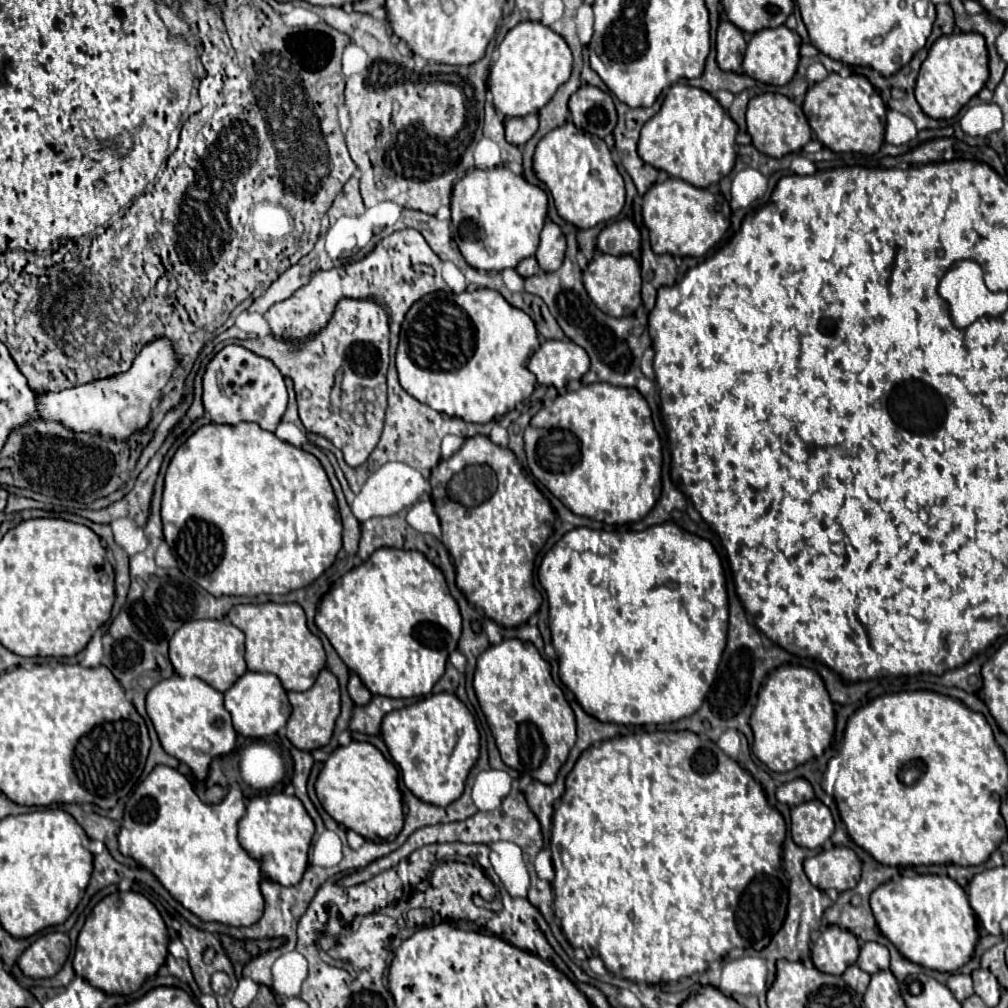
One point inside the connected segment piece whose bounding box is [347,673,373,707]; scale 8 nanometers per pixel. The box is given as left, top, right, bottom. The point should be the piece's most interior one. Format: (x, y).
(359, 693)

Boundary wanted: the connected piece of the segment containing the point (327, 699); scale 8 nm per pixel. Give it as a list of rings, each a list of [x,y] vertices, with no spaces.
[[[323,669],[311,689],[291,691],[289,701],[293,705],[293,713],[287,721],[289,741],[297,749],[303,749],[303,751],[313,751],[313,749],[325,747],[333,735],[333,727],[335,727],[335,721],[337,721],[339,709],[341,709],[341,691],[339,691],[337,677],[329,669]]]

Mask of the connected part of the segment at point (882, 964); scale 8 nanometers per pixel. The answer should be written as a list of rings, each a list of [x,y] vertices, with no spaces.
[[[867,941],[861,947],[857,965],[867,971],[867,973],[877,973],[883,969],[889,969],[889,951],[885,945],[875,943],[875,941]]]

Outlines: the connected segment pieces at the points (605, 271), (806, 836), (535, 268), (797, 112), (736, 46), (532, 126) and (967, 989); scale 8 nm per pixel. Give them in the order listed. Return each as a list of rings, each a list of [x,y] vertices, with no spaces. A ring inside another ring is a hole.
[[[599,255],[593,261],[589,261],[587,269],[583,271],[583,283],[593,299],[593,303],[605,311],[605,315],[611,317],[625,317],[633,315],[635,309],[641,305],[641,275],[639,275],[639,263],[631,255]]]
[[[819,799],[791,807],[791,835],[801,847],[821,847],[833,833],[835,823],[829,807]]]
[[[527,257],[527,259],[523,259],[519,265],[517,265],[517,273],[521,275],[521,277],[529,277],[529,275],[537,275],[541,269],[539,269],[539,265],[537,265],[537,259],[535,257]]]
[[[763,93],[749,101],[747,107],[747,131],[753,137],[753,145],[775,159],[785,157],[787,153],[801,151],[807,141],[811,141],[811,127],[803,115],[803,109],[781,93]]]
[[[723,21],[717,29],[717,63],[723,71],[739,71],[745,55],[743,31],[733,23]]]
[[[525,115],[521,119],[505,119],[505,137],[513,145],[525,145],[539,129],[537,115]]]
[[[953,973],[947,981],[947,987],[951,989],[951,993],[963,1001],[965,997],[973,995],[973,983],[971,983],[971,975],[963,975],[963,973]]]

